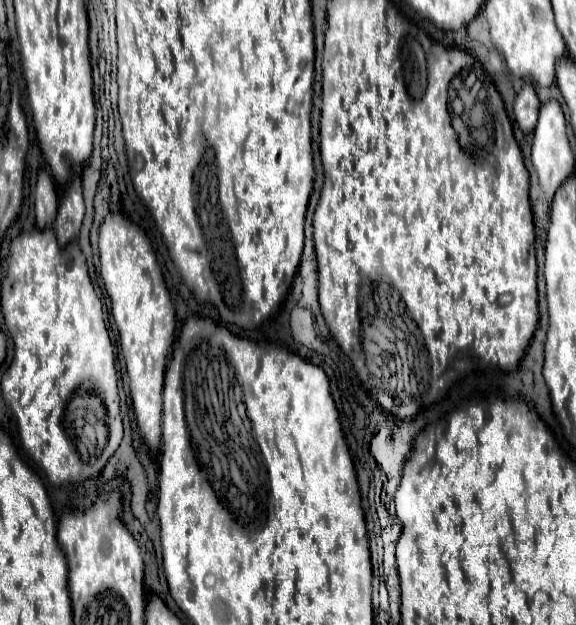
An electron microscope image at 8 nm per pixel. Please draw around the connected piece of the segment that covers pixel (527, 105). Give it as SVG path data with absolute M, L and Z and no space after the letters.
M524 84L514 102L514 118L516 118L518 128L524 134L532 132L532 128L536 126L538 110L540 110L540 100L538 100L534 88L530 84Z

